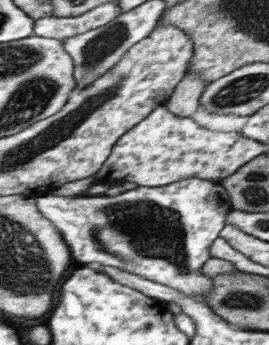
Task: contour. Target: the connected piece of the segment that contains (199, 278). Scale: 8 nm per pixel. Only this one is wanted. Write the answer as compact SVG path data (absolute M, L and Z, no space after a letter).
M190 177L164 186L140 186L116 196L58 196L48 191L37 195L42 214L54 221L54 226L69 243L74 258L82 264L98 262L104 266L116 267L142 276L148 280L176 289L196 300L206 300L213 292L214 282L203 268L210 260L210 246L225 228L226 218L233 209L230 197L222 190L222 180L206 180Z

